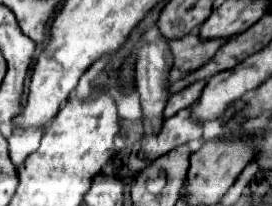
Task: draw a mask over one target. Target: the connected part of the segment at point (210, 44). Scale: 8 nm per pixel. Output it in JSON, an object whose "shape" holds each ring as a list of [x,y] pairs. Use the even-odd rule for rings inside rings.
{"shape":[[[189,34],[181,40],[167,40],[169,50],[173,52],[173,68],[169,72],[169,82],[181,80],[185,74],[197,70],[205,62],[211,60],[211,56],[219,50],[221,44],[227,40],[201,40],[197,34]]]}

